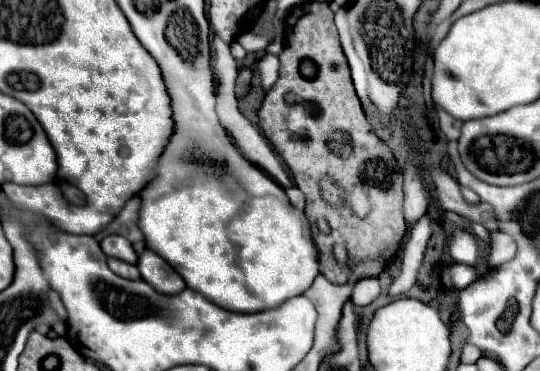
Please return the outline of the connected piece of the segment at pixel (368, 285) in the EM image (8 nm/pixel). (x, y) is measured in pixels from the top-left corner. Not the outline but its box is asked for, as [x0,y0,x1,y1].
[351,278,381,306]

